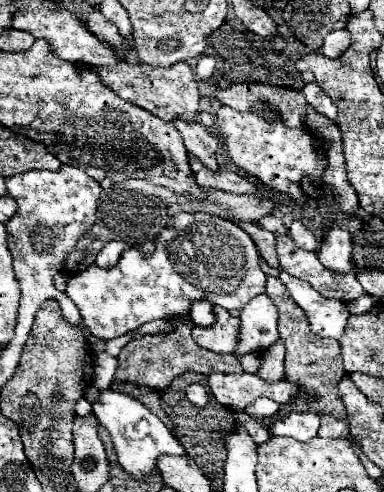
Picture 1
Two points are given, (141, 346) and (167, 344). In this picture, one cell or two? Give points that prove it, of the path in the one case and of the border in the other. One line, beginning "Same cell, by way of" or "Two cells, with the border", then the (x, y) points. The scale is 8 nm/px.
Same cell, by way of (148, 355)

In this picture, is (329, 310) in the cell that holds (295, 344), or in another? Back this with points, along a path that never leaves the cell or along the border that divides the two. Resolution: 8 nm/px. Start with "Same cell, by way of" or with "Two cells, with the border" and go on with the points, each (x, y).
Two cells, with the border (278, 277), (290, 292), (292, 299), (308, 316), (312, 331), (320, 337), (340, 340)

